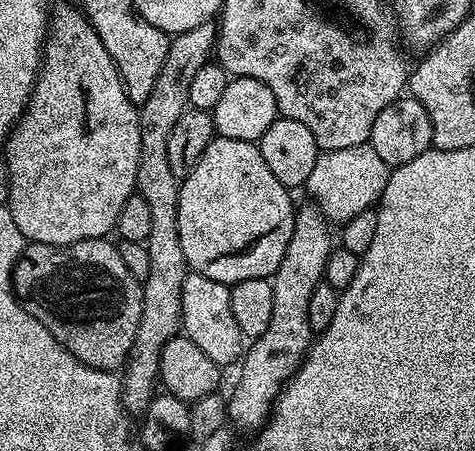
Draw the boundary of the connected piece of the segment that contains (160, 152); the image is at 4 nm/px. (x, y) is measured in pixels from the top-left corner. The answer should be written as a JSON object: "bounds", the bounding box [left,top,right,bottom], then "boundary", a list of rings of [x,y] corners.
{"bounds":[121,21,217,416],"boundary":[[[214,21],[197,24],[197,28],[189,28],[189,32],[174,35],[169,44],[169,52],[165,52],[165,64],[161,64],[161,73],[157,75],[157,84],[153,84],[153,92],[149,92],[147,99],[138,107],[141,124],[141,160],[137,164],[135,189],[141,196],[145,196],[145,201],[149,203],[153,224],[149,228],[149,236],[145,243],[149,252],[149,276],[141,284],[143,287],[141,324],[137,328],[131,355],[127,357],[125,369],[121,374],[123,401],[128,415],[131,416],[142,415],[151,399],[157,394],[161,352],[169,339],[176,337],[181,330],[183,321],[181,288],[185,284],[189,267],[185,260],[185,252],[181,252],[181,236],[177,224],[181,182],[169,169],[167,155],[169,132],[173,132],[173,124],[181,120],[181,116],[191,105],[189,100],[191,81],[195,73],[212,57],[216,37],[217,26]]]}

